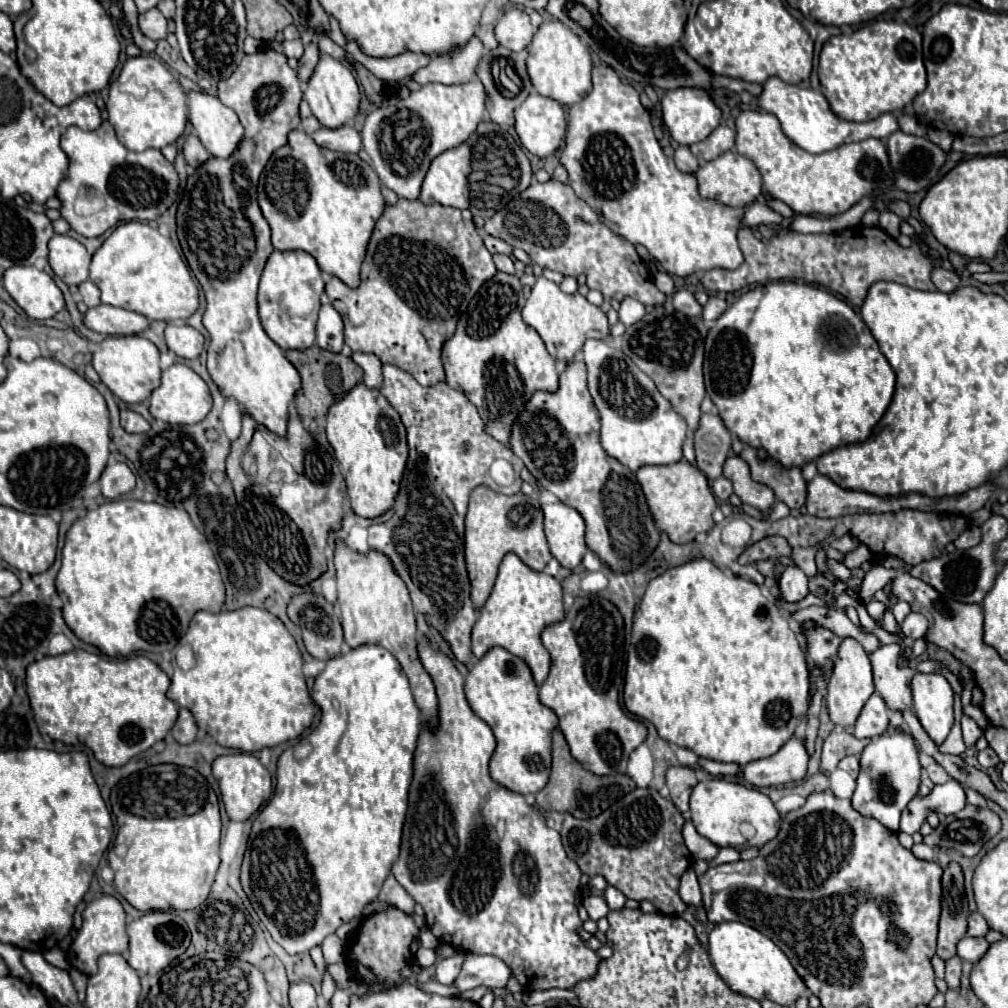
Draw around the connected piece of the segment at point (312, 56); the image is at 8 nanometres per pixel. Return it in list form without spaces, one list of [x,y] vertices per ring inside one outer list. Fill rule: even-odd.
[[[310,43],[306,45],[304,49],[304,55],[300,59],[300,69],[298,69],[298,77],[302,81],[302,87],[306,87],[306,83],[310,81],[316,65],[320,61],[320,49],[318,49],[318,43]]]

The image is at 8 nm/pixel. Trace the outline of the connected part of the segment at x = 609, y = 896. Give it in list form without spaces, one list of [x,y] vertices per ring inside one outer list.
[[[608,885],[606,891],[604,891],[604,899],[606,899],[608,907],[614,909],[614,911],[620,911],[620,909],[626,907],[626,897],[624,897],[624,893],[618,891],[616,887],[610,887],[610,885]]]

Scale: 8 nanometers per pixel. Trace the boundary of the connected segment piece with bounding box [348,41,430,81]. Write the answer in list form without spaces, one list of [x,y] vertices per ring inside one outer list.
[[[348,41],[348,51],[354,55],[354,59],[364,65],[372,75],[376,75],[382,81],[404,81],[410,79],[420,67],[428,65],[430,57],[428,55],[420,55],[420,53],[402,53],[396,57],[388,57],[388,59],[374,59],[364,55],[354,41]]]

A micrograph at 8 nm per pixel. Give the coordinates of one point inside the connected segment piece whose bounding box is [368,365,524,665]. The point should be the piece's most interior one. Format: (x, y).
(424, 541)

